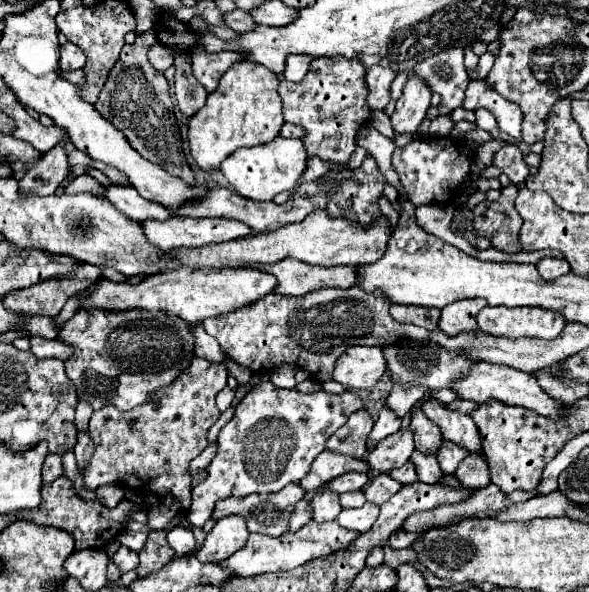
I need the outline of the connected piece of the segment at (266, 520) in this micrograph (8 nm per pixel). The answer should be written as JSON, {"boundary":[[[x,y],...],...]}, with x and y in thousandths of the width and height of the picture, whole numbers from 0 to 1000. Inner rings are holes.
{"boundary":[[[494,818],[474,831],[460,831],[460,834],[423,834],[423,838],[392,838],[392,841],[379,841],[365,851],[362,865],[358,865],[358,878],[372,878],[379,872],[392,872],[402,868],[409,875],[416,875],[423,899],[440,899],[450,905],[474,905],[487,899],[487,882],[491,882],[491,868],[501,855],[501,848],[508,848],[518,838],[514,824],[508,818]]]}

